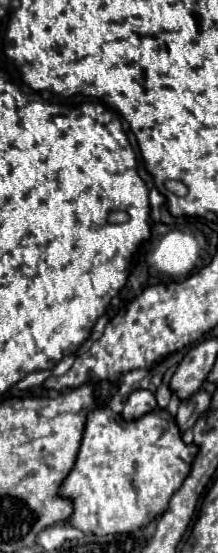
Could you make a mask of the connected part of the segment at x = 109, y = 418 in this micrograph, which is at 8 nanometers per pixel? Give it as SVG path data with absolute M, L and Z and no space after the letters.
M97 407L87 417L77 463L63 481L59 491L63 497L73 499L75 503L71 523L81 531L93 531L95 535L129 533L149 525L151 521L155 521L155 517L167 511L171 495L177 491L177 487L181 487L185 475L189 475L189 463L193 463L195 455L193 451L197 451L197 445L195 443L187 445L181 439L181 431L175 423L175 417L169 415L165 409L151 411L137 421L125 421L109 407Z

